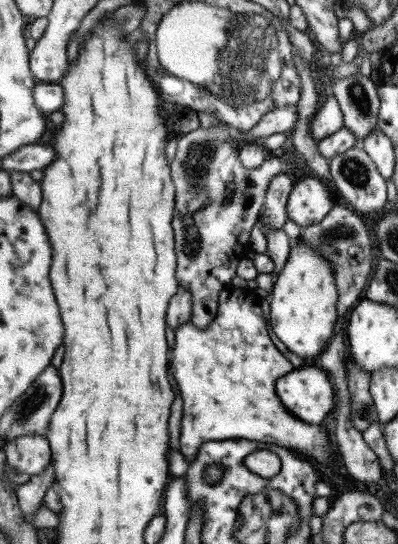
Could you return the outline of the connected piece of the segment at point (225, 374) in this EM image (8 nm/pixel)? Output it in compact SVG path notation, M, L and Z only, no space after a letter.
M243 287L239 289L225 288L221 290L218 304L218 315L208 328L199 328L188 320L176 332L175 345L171 352L171 372L178 385L183 400L183 417L179 444L182 454L188 460L198 456L200 448L206 442L225 441L237 438L263 442L268 446L287 448L311 463L323 464L331 467L335 458L333 450L329 447L329 438L319 425L307 424L291 412L287 412L279 397L276 395L276 380L291 372L295 368L269 340L265 330L265 320L261 308L257 304L254 289Z

